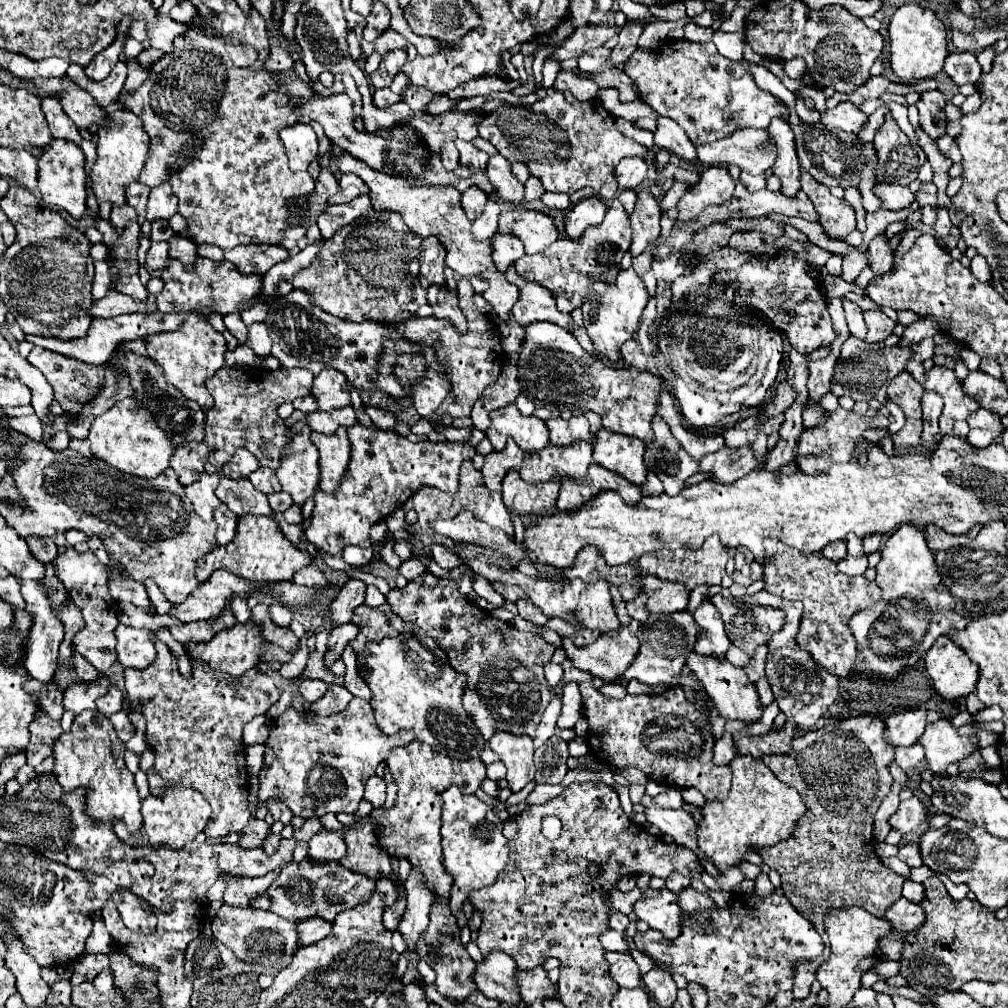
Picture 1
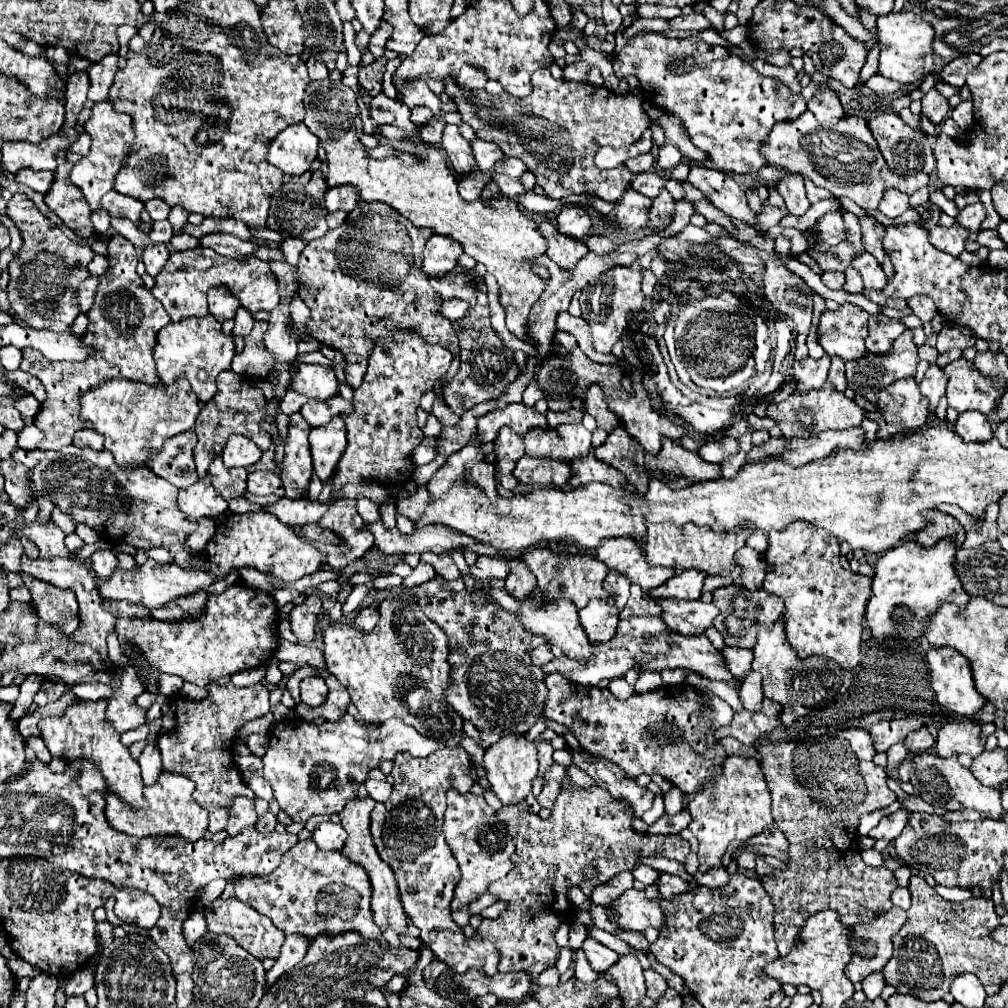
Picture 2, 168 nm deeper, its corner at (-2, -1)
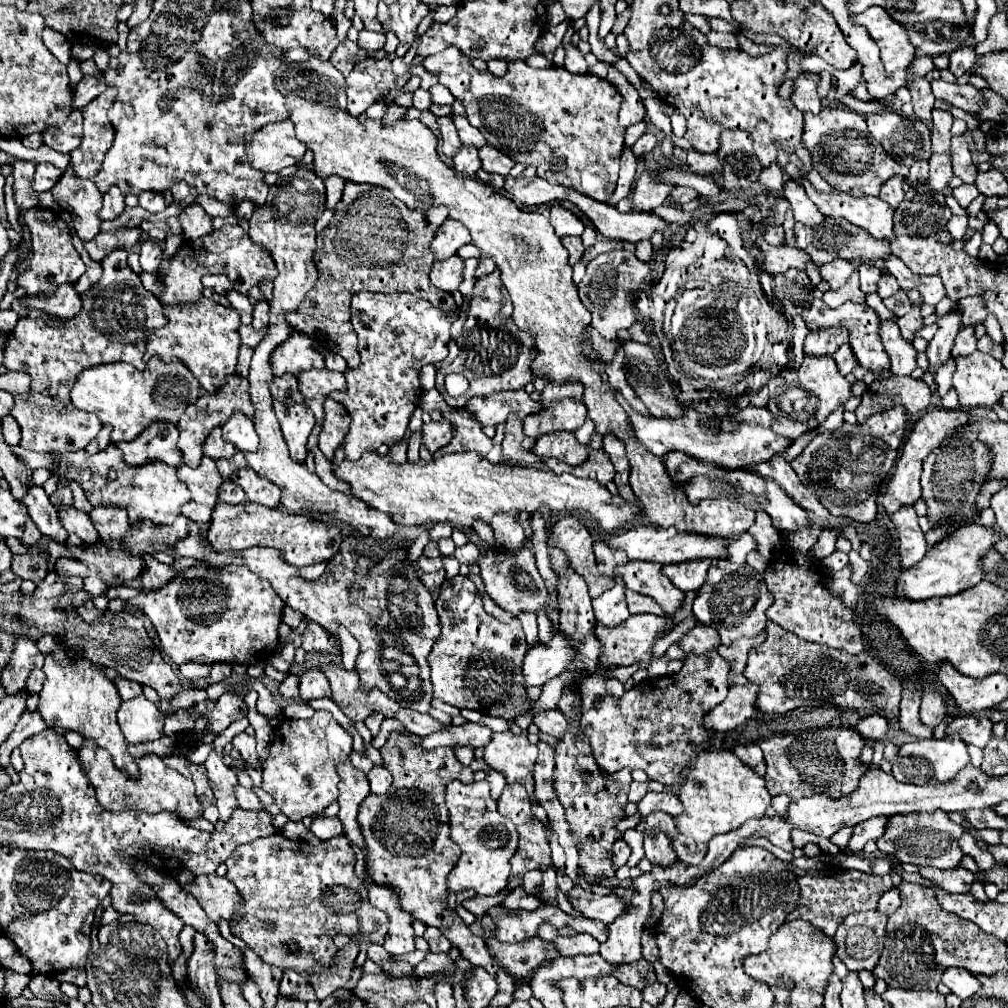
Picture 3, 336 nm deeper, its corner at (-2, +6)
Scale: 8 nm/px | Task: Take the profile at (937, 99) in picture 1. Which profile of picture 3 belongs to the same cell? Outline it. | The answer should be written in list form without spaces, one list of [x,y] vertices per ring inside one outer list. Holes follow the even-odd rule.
[[[934,79],[932,81],[932,93],[936,99],[946,101],[952,107],[960,107],[972,115],[982,105],[982,95],[972,85],[956,85],[956,83],[946,83],[942,79]]]

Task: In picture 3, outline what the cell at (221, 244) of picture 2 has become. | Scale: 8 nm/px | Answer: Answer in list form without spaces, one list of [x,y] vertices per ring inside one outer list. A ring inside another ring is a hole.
[[[192,203],[190,207],[186,207],[182,211],[180,223],[182,223],[182,231],[184,231],[186,239],[198,239],[198,237],[210,235],[214,231],[212,217],[198,203]]]

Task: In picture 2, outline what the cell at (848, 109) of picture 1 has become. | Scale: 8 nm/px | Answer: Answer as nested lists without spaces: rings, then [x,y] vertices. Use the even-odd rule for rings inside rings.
[[[826,88],[818,96],[810,98],[808,100],[808,110],[816,116],[816,120],[822,126],[832,126],[832,124],[836,124],[838,120],[844,118],[842,104],[840,104],[840,100],[838,100],[838,96],[832,88]]]

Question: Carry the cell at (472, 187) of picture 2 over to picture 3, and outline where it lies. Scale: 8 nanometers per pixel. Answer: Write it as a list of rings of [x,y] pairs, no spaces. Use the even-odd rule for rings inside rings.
[[[464,145],[458,151],[458,155],[454,155],[454,169],[464,177],[476,177],[480,167],[482,167],[482,163],[480,163],[476,147],[466,147]]]

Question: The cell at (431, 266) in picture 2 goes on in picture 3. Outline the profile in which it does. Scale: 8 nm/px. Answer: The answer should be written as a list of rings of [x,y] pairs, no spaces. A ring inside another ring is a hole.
[[[446,219],[442,227],[436,231],[430,243],[430,251],[434,255],[434,261],[444,261],[466,243],[470,243],[470,233],[466,231],[466,227],[462,227],[462,223],[458,221]]]

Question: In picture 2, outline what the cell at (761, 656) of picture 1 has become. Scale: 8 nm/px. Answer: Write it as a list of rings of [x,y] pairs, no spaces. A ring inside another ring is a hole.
[[[722,648],[722,656],[726,658],[726,666],[730,666],[730,672],[736,678],[746,678],[750,672],[750,664],[752,664],[752,652],[744,650],[744,648]]]

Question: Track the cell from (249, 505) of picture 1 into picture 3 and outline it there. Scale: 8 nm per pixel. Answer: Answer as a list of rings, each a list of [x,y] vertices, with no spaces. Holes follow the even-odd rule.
[[[216,427],[216,429],[210,433],[210,437],[206,439],[206,443],[204,443],[204,455],[208,455],[210,459],[218,461],[218,459],[230,459],[234,453],[236,453],[234,445],[226,443],[226,441],[222,439],[220,429]]]

